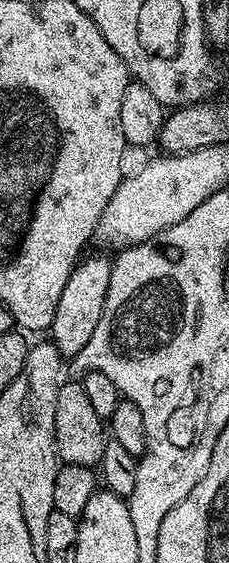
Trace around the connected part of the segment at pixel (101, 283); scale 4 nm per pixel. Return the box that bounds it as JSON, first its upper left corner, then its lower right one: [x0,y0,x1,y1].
[50,257,112,359]

